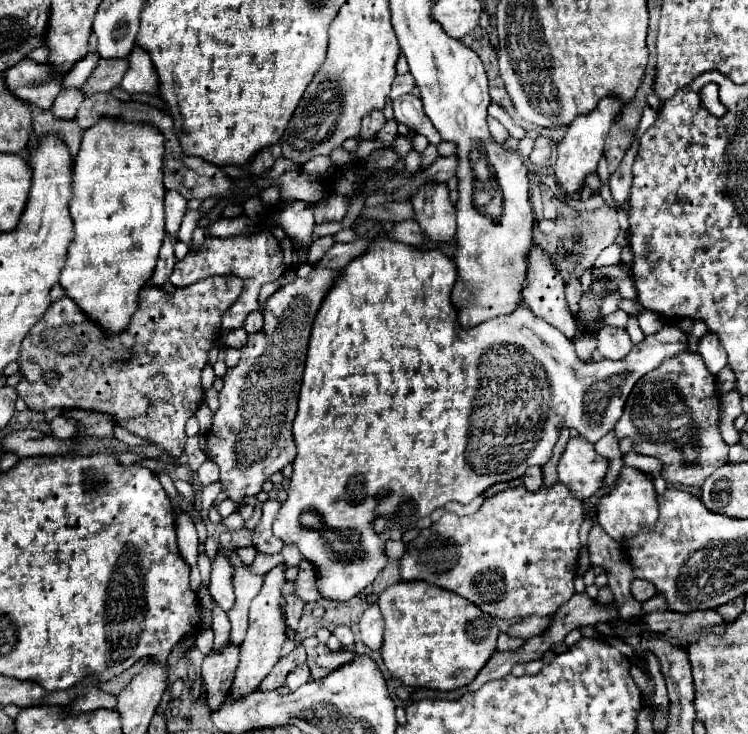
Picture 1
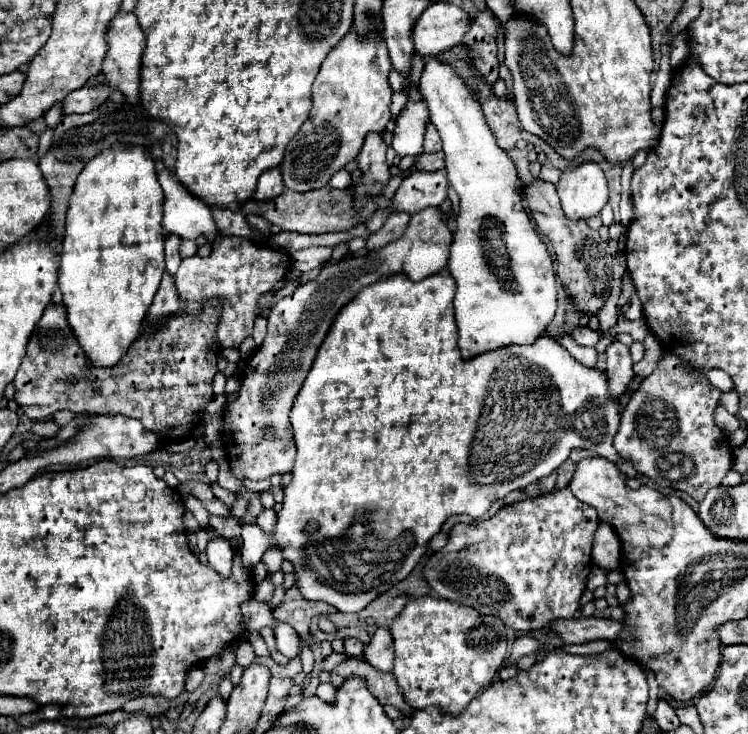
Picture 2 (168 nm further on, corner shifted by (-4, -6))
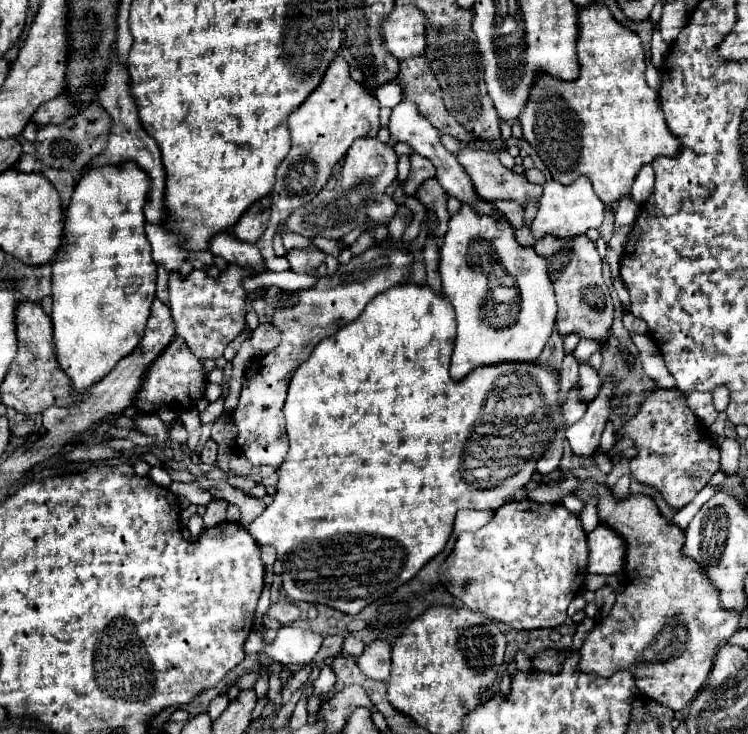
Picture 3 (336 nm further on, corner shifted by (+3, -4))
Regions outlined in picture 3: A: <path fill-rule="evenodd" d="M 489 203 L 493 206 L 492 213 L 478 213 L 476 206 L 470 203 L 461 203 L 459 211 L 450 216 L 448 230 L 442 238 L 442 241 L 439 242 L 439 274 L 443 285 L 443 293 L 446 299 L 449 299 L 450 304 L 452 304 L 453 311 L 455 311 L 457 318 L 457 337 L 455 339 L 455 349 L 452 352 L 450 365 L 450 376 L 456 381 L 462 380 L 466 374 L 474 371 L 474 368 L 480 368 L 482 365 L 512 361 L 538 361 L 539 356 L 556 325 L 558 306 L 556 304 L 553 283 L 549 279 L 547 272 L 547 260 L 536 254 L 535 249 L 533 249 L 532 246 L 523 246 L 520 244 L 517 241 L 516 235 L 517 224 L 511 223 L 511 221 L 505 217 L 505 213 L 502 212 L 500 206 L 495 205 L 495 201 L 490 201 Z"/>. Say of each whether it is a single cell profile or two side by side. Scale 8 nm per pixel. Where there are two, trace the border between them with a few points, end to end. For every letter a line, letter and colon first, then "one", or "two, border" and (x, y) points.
A: one

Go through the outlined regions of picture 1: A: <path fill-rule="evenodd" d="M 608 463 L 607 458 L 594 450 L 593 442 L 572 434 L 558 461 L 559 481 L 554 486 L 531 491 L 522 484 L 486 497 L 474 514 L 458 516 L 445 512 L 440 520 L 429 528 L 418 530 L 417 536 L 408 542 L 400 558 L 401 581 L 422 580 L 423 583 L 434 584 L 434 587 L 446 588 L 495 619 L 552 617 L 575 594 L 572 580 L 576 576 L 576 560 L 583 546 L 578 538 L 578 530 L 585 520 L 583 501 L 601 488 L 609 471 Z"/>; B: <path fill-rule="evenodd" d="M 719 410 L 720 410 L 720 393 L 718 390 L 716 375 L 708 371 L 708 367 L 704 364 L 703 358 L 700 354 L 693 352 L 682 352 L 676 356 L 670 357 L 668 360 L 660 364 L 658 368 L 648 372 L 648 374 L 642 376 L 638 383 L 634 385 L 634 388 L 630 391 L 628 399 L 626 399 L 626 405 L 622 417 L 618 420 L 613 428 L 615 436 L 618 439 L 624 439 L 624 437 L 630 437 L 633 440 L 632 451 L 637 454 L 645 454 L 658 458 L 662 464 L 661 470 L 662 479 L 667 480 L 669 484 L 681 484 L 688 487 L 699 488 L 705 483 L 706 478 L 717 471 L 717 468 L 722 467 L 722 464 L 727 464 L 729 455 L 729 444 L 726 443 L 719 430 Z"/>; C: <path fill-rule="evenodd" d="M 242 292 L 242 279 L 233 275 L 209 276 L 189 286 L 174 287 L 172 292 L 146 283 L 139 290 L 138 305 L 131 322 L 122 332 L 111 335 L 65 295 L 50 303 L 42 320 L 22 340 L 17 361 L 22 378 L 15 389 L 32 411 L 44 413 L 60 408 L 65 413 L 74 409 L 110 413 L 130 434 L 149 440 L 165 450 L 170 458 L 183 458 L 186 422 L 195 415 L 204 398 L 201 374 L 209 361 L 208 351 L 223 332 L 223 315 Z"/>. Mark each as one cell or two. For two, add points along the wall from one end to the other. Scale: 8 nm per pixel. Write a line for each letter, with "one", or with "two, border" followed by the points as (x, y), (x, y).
A: two, border (558, 481), (563, 483), (582, 501)
B: one
C: one

